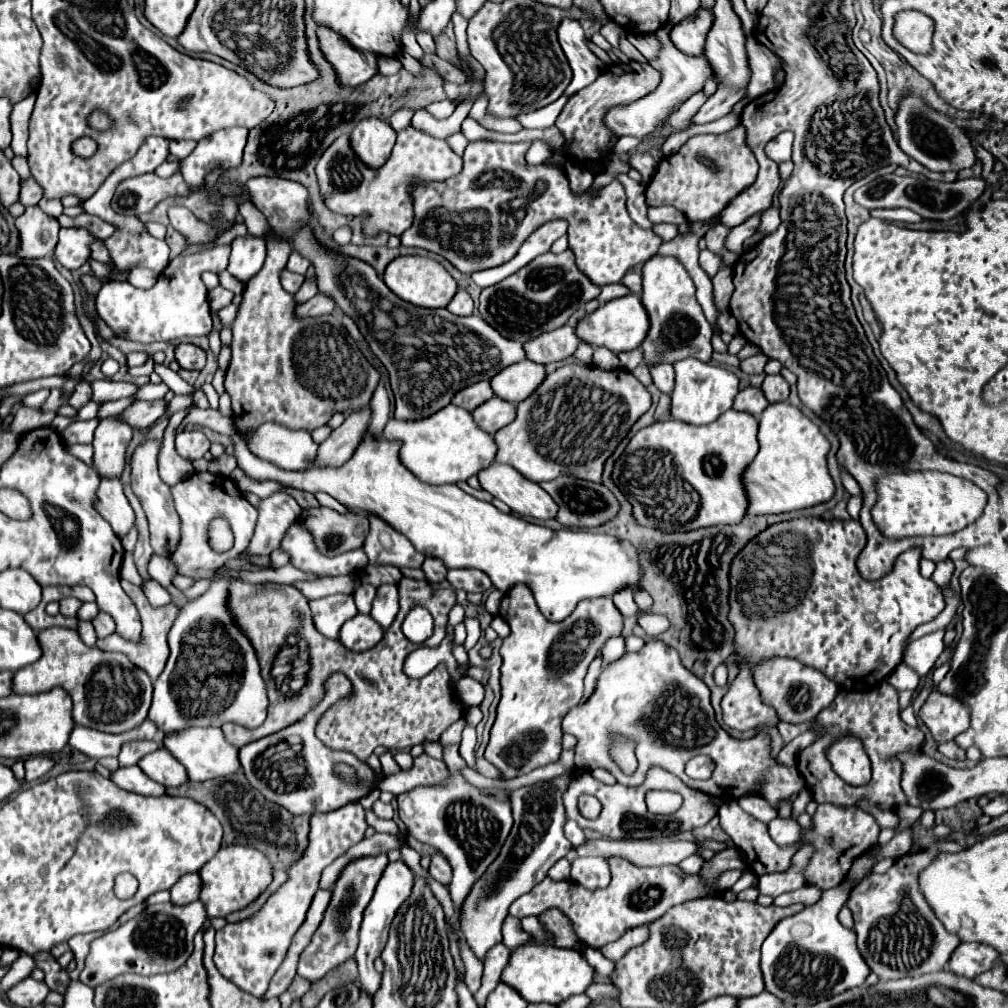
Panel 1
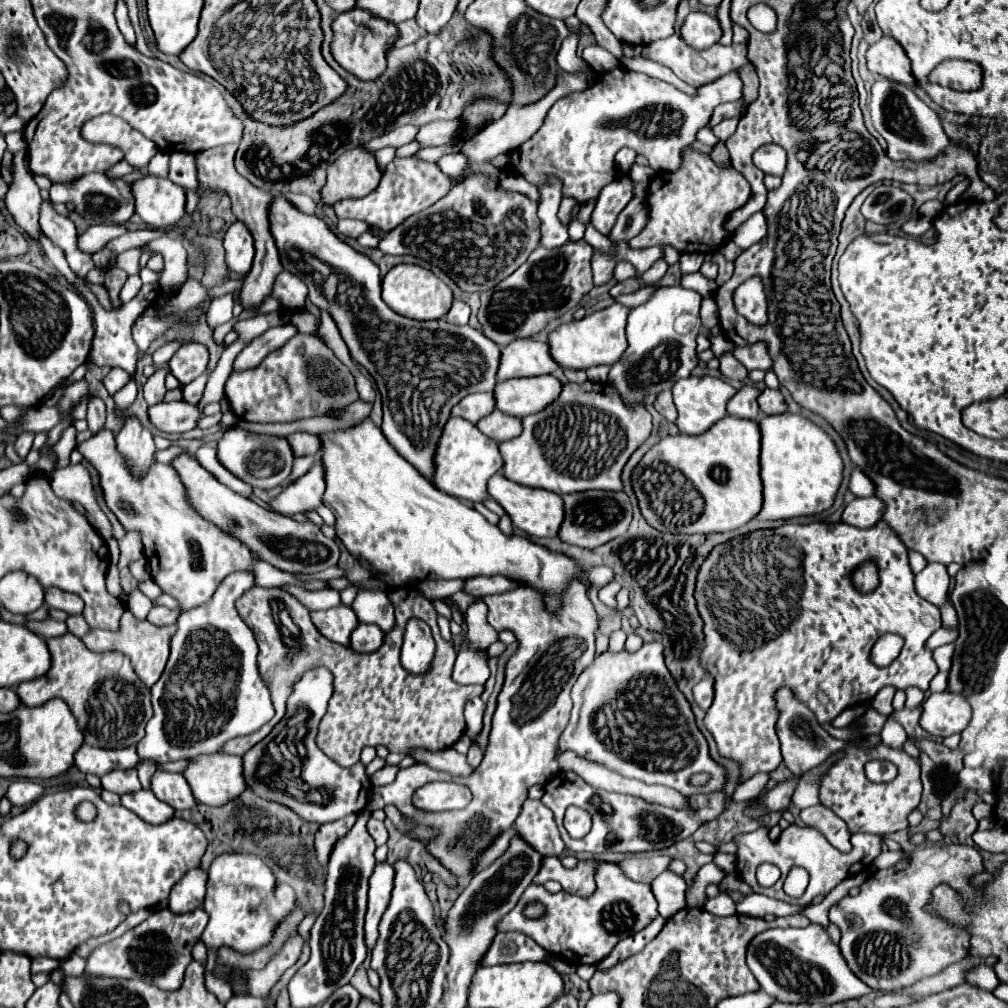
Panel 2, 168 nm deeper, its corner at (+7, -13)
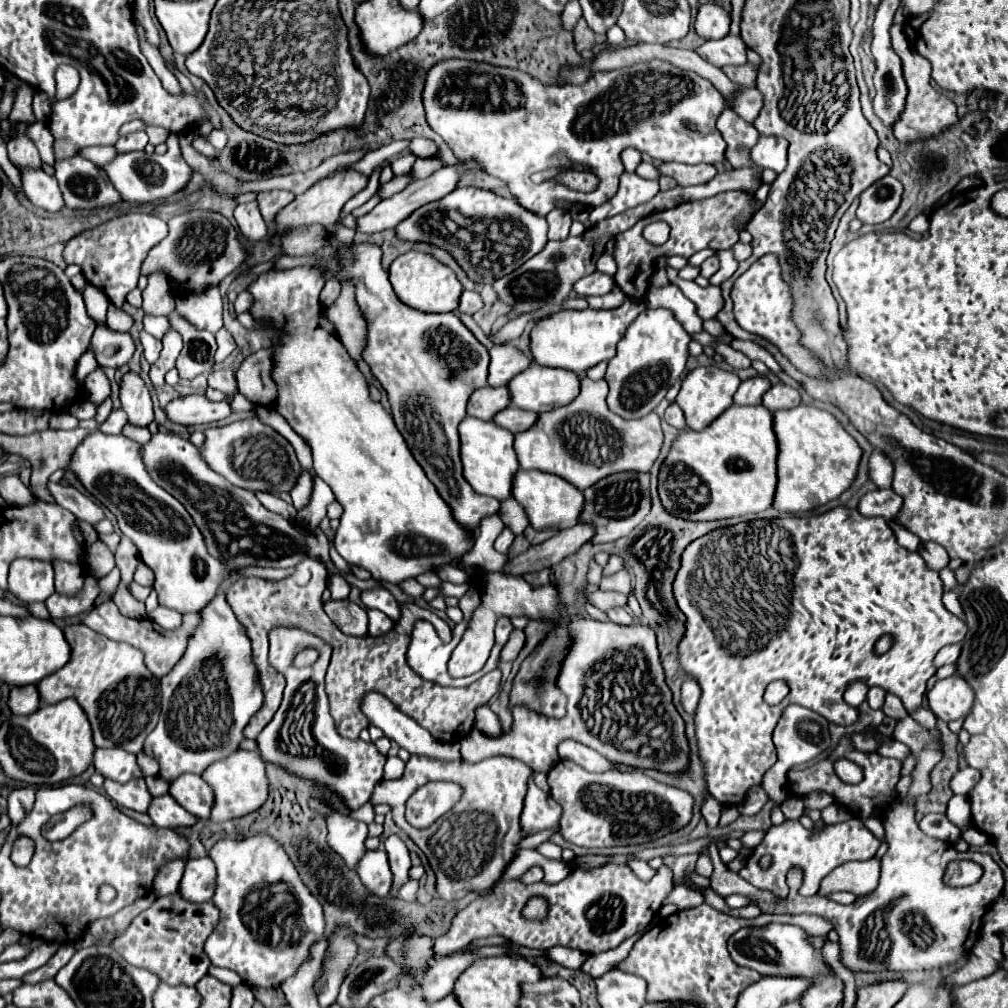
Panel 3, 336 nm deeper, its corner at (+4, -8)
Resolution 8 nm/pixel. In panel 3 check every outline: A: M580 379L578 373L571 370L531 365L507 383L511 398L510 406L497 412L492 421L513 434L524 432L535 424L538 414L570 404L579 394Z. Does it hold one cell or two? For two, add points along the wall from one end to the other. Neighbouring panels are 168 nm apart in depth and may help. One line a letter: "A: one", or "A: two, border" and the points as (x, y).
A: two, border (510, 405), (528, 409), (537, 414)

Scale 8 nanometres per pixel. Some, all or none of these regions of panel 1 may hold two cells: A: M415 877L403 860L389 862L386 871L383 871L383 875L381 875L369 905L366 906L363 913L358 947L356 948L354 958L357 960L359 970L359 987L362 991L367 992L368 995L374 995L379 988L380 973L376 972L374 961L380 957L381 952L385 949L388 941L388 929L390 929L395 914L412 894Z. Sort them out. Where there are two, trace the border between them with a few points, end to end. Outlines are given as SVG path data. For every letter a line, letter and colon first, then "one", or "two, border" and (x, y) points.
A: one

